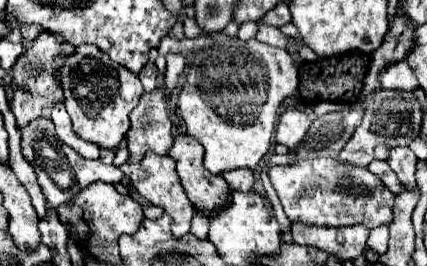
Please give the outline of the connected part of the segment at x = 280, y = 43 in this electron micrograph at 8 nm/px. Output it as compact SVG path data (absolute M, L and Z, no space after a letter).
M258 20L258 34L256 34L256 38L258 38L258 42L262 42L262 44L286 48L286 36L284 36L278 28L268 26L268 24L264 24L262 20Z

